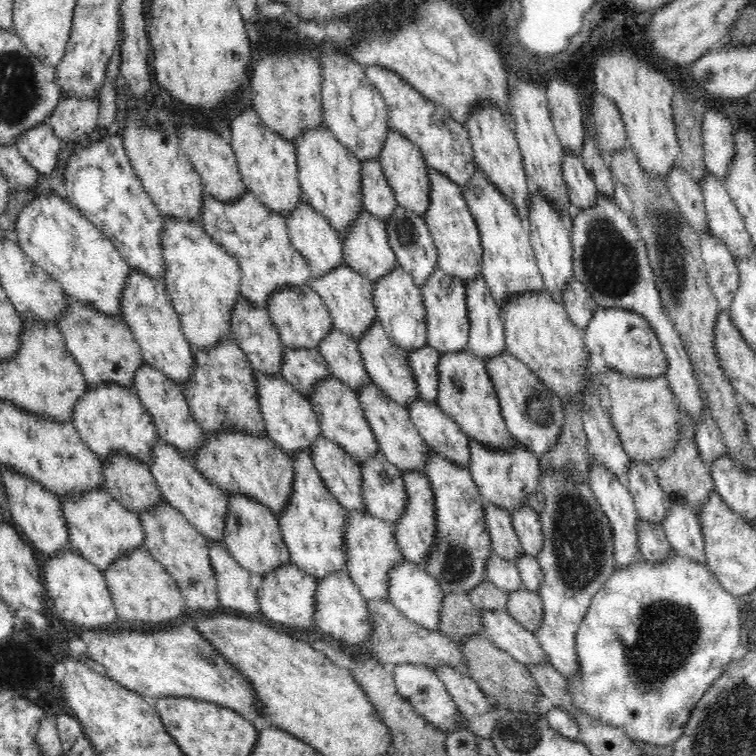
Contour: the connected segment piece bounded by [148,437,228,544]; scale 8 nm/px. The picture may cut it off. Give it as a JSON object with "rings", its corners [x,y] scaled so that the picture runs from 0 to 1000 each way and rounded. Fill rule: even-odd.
{"rings":[[[213,578],[201,590],[201,597],[204,597],[201,601],[202,614],[196,620],[204,628],[217,661],[239,677],[265,706],[269,706],[274,713],[279,712],[295,720],[299,680],[302,680],[299,653],[284,640],[278,640],[278,636],[257,616],[251,607],[246,606],[226,586],[214,582]]]}

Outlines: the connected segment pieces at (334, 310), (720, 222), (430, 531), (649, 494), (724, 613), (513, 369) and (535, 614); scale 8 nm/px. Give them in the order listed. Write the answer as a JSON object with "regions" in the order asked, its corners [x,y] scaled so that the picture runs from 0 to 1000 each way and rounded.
{"regions":[[[[450,349],[447,354],[437,357],[434,362],[423,368],[411,365],[406,376],[426,393],[429,403],[435,409],[443,434],[470,451],[476,450],[501,425],[499,407],[495,403],[495,374],[462,351]]],[[[935,225],[935,233],[926,246],[938,304],[963,327],[974,344],[992,340],[999,333],[997,320],[958,241]]],[[[553,622],[532,623],[532,634],[537,642],[537,669],[534,677],[529,683],[529,688],[524,688],[519,693],[521,700],[521,710],[532,734],[540,743],[548,746],[558,746],[566,741],[569,730],[571,730],[571,720],[574,720],[574,704],[577,704],[577,673],[574,673],[574,649],[569,642],[569,634]]],[[[835,612],[831,624],[832,649],[837,656],[845,685],[876,694],[884,683],[884,656],[873,643],[869,626],[857,612]]],[[[886,728],[886,735],[878,743],[862,746],[847,738],[841,743],[836,743],[833,749],[828,749],[828,751],[813,751],[802,772],[786,786],[778,810],[772,812],[772,817],[767,828],[765,828],[765,836],[762,836],[762,860],[766,869],[767,888],[757,898],[750,898],[759,933],[765,938],[775,940],[779,947],[783,947],[795,958],[825,963],[828,970],[847,984],[860,981],[860,984],[868,984],[868,987],[889,985],[905,972],[906,962],[911,955],[918,935],[933,921],[942,905],[951,899],[955,892],[959,892],[963,878],[970,873],[968,866],[974,860],[974,854],[979,852],[981,802],[978,802],[971,792],[972,788],[966,786],[950,770],[937,749],[913,741],[892,728]]],[[[672,463],[661,471],[642,476],[643,491],[659,520],[661,541],[672,570],[709,606],[714,607],[738,585],[738,574],[746,563],[746,541],[739,528],[689,476]]],[[[696,778],[672,784],[669,810],[700,835],[712,833],[720,820],[720,798],[710,783]]]]}

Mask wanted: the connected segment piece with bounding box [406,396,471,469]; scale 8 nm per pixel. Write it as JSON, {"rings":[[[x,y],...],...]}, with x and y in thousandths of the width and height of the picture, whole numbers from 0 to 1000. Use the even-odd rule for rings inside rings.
{"rings":[[[556,524],[537,537],[542,556],[563,583],[563,587],[582,604],[618,619],[622,612],[620,577],[614,574],[578,533],[558,529]]]}

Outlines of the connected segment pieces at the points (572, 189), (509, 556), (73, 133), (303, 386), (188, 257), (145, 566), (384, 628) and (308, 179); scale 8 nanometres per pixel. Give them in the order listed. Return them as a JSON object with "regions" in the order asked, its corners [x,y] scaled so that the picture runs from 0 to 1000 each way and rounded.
{"regions":[[[[746,196],[743,225],[755,274],[762,279],[775,279],[788,274],[792,255],[786,238],[780,234],[780,228],[772,220],[771,209]]],[[[649,664],[640,667],[643,700],[648,705],[651,728],[669,741],[683,741],[693,731],[693,724],[683,708],[675,679]]],[[[83,127],[66,151],[62,163],[78,184],[95,193],[106,185],[127,180],[131,155],[131,131]]],[[[374,460],[376,479],[370,495],[403,526],[426,505],[438,497],[431,475],[415,460]]],[[[220,290],[214,304],[213,323],[216,324],[217,345],[220,345],[220,365],[217,376],[222,393],[228,396],[231,413],[235,413],[239,434],[249,448],[254,463],[278,463],[283,455],[291,455],[294,447],[304,443],[310,402],[317,386],[317,368],[320,358],[315,345],[300,336],[288,323],[278,316],[276,310],[257,292],[235,292]]],[[[185,722],[172,733],[159,735],[138,757],[156,817],[172,823],[175,832],[213,831],[239,820],[249,820],[249,807],[238,779],[228,761],[212,746],[198,730]]],[[[484,791],[489,819],[492,819],[492,839],[487,847],[489,866],[505,880],[533,877],[557,880],[571,885],[579,881],[595,881],[622,893],[615,876],[615,866],[608,853],[601,845],[577,833],[558,831],[554,825],[540,820],[516,794],[489,794]]],[[[429,165],[415,167],[413,172],[402,172],[392,185],[392,206],[394,210],[394,237],[401,253],[401,266],[407,267],[415,279],[429,286],[434,295],[448,307],[455,316],[466,296],[483,280],[479,255],[479,213],[459,198]]]]}

